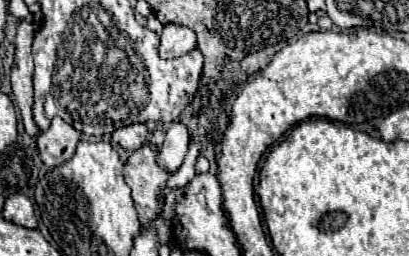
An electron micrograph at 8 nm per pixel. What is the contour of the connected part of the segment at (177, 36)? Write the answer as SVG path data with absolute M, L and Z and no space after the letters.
M166 24L160 42L160 56L162 58L176 58L196 48L196 32L188 26Z

